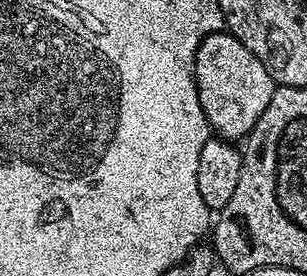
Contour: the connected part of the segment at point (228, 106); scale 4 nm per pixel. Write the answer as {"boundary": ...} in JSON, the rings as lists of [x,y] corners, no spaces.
{"boundary":[[[228,32],[210,34],[198,45],[194,79],[200,108],[204,108],[211,131],[223,140],[245,139],[256,120],[264,116],[264,108],[268,108],[276,89],[268,68],[264,68],[264,64],[260,64],[260,60],[256,60],[256,56],[252,56],[252,52]]]}

